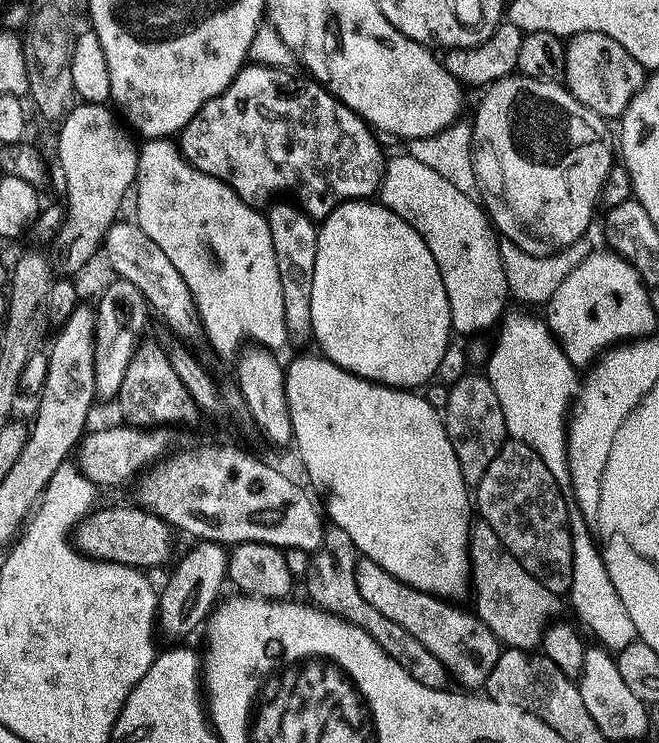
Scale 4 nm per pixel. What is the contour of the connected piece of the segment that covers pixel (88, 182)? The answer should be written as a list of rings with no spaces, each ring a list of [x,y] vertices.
[[[85,103],[79,107],[73,107],[59,125],[60,168],[68,187],[67,220],[54,243],[54,272],[60,278],[78,277],[96,255],[101,255],[108,230],[121,219],[124,199],[129,199],[136,187],[140,165],[140,148],[124,133],[125,125],[111,107]]]

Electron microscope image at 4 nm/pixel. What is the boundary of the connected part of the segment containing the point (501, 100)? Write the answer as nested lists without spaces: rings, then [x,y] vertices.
[[[515,75],[497,84],[491,85],[483,93],[484,101],[476,112],[474,119],[474,151],[472,161],[476,163],[476,177],[480,183],[480,196],[483,207],[486,209],[495,230],[507,243],[516,245],[517,248],[532,256],[551,256],[561,252],[563,248],[569,248],[574,242],[585,239],[589,235],[588,227],[596,216],[596,203],[604,192],[604,183],[612,172],[612,163],[617,163],[618,148],[614,143],[614,132],[608,129],[609,121],[599,116],[597,112],[591,112],[578,98],[574,98],[563,83],[550,80],[535,80],[529,76]]]

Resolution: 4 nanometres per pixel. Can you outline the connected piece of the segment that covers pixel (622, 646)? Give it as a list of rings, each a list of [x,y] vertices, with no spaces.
[[[572,510],[569,511],[568,517],[574,542],[574,586],[570,593],[572,608],[581,622],[596,635],[595,643],[599,647],[607,648],[613,654],[619,654],[638,639],[636,627],[630,619],[630,613],[626,611],[618,590],[614,587],[610,570],[606,570],[606,562],[600,553],[601,545],[586,526],[584,515],[579,510]]]

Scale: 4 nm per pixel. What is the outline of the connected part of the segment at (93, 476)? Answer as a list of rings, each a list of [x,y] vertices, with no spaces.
[[[128,424],[121,425],[98,432],[91,431],[81,441],[78,467],[97,488],[116,488],[130,481],[133,483],[147,468],[163,461],[171,453],[172,436],[167,427],[141,429]]]

